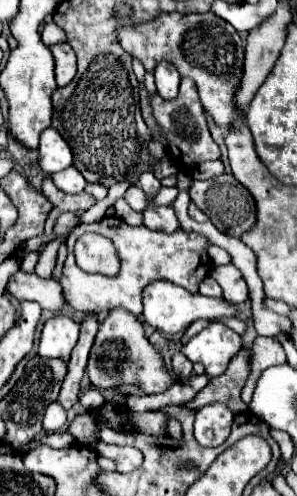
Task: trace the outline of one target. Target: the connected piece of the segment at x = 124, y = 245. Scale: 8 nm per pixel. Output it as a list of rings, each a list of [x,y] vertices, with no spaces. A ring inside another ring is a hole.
[[[106,215],[104,219],[96,221],[96,223],[82,223],[78,225],[66,239],[68,245],[68,259],[64,263],[64,273],[60,277],[60,285],[64,289],[64,299],[70,307],[74,307],[76,311],[98,311],[98,313],[108,313],[116,307],[122,307],[126,311],[130,311],[132,315],[142,315],[142,289],[144,285],[148,285],[150,281],[156,279],[166,279],[172,281],[184,289],[188,289],[190,293],[198,293],[198,285],[204,277],[210,275],[212,269],[212,259],[208,257],[208,245],[210,241],[200,235],[200,233],[192,233],[192,231],[184,231],[182,227],[176,229],[174,233],[160,233],[160,231],[152,231],[144,225],[132,227],[128,225],[124,219],[116,217],[116,215]],[[84,233],[100,233],[104,237],[108,237],[114,247],[116,253],[120,257],[120,271],[116,277],[108,277],[108,275],[92,275],[92,273],[84,273],[76,261],[74,261],[74,243],[80,235]]]

